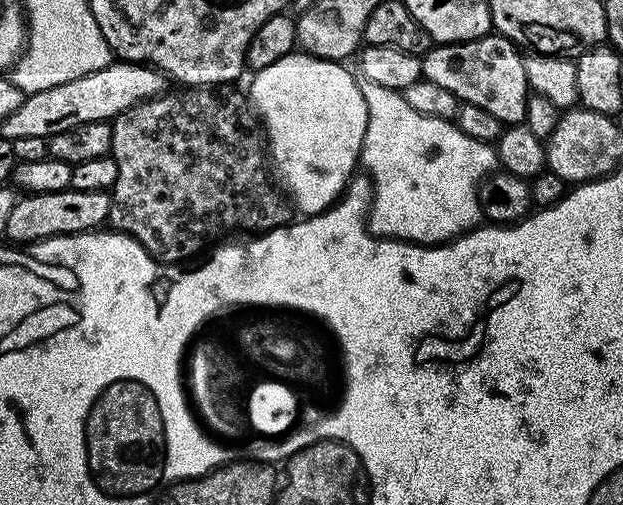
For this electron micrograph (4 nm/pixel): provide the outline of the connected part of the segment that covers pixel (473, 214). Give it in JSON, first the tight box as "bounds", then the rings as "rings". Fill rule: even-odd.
{"bounds":[359,79,497,245],"rings":[[[359,79],[361,97],[367,106],[367,128],[361,156],[361,167],[373,184],[371,209],[367,212],[367,230],[378,239],[402,239],[404,243],[438,245],[481,223],[479,185],[497,167],[497,156],[490,143],[473,141],[450,119],[425,117],[412,109],[402,93]]]}

